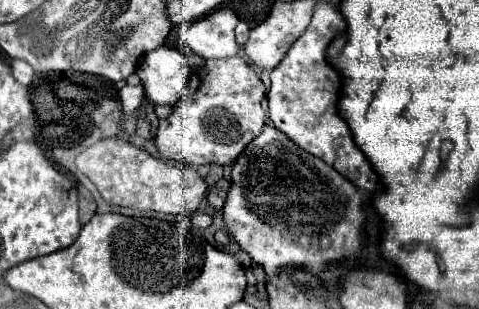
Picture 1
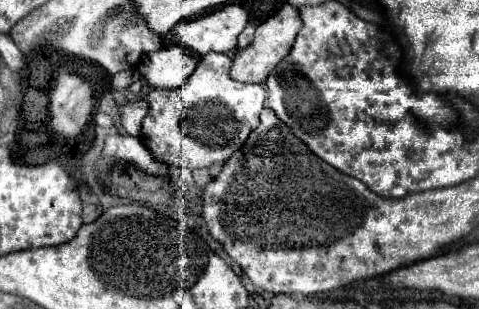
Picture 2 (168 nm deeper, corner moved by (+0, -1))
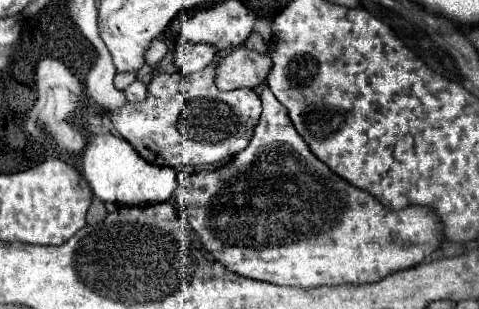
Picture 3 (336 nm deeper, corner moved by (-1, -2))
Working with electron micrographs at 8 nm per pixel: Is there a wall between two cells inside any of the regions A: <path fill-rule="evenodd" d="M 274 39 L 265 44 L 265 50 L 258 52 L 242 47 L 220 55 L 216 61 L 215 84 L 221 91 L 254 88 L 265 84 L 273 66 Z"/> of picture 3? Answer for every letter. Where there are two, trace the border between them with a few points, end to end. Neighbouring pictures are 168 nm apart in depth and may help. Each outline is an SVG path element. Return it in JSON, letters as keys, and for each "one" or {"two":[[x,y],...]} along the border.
{"A":"one"}

